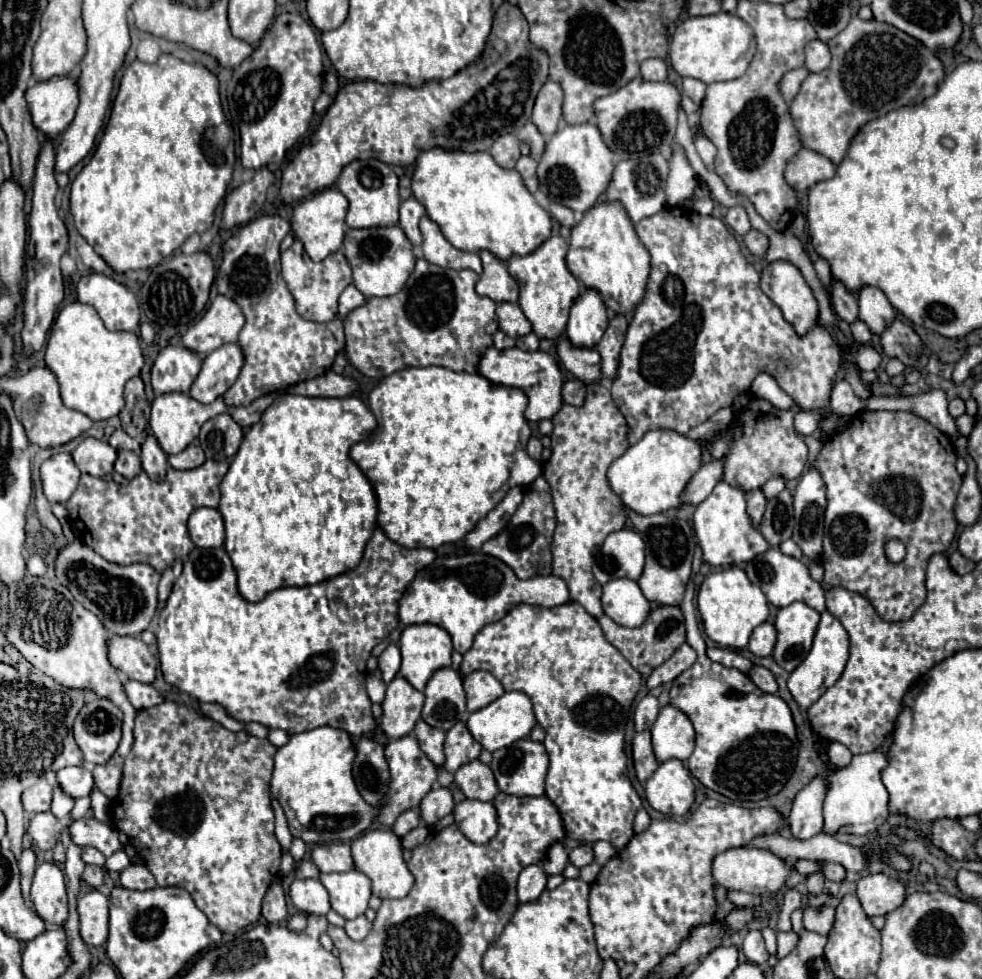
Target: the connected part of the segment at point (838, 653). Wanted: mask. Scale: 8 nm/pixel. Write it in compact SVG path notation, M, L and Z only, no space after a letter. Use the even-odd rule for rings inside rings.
M824 612L814 636L814 646L810 654L804 658L804 662L790 674L788 678L788 690L792 692L792 698L798 702L800 710L806 712L844 672L844 666L848 662L848 632L844 630L842 622L834 618L830 612Z

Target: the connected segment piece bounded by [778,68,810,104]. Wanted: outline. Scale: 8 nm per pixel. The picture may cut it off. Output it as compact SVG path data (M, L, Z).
M796 68L796 70L790 70L790 72L786 72L784 76L782 76L782 80L780 80L780 92L782 92L782 96L784 96L784 100L790 104L792 102L792 98L798 94L798 88L800 88L800 84L804 82L804 78L808 76L810 72L806 70L806 68Z

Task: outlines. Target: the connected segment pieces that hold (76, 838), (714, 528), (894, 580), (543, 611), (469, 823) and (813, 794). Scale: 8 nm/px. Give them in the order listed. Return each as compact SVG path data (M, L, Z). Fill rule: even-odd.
M80 818L68 822L68 834L78 846L94 846L106 858L122 848L118 840L118 830L112 830L108 824L98 822L96 818Z
M718 482L712 494L696 506L694 512L694 532L698 546L702 548L702 562L710 566L720 564L742 564L754 560L758 554L768 550L766 540L758 530L752 530L746 514L746 494L740 488L732 488L726 482Z
M862 410L848 424L830 436L814 466L826 482L826 520L824 520L824 584L842 586L864 596L888 622L910 620L926 602L926 566L934 554L946 552L956 536L958 522L954 518L954 502L962 484L956 472L956 452L948 436L936 430L924 418L904 410ZM896 538L906 546L902 562L890 562L886 544Z
M566 602L560 606L544 608L536 604L516 604L502 620L484 626L472 648L464 654L460 672L470 674L476 670L488 670L502 682L504 690L524 692L534 706L536 722L544 728L548 739L581 778L589 791L595 807L568 836L578 842L606 840L614 848L626 848L634 836L634 816L642 806L640 796L632 788L626 776L624 754L624 726L630 714L630 706L640 690L642 676L628 664L628 660L604 640L600 624L578 602Z
M462 800L456 810L456 824L464 830L464 836L476 844L484 844L498 832L498 814L492 802Z
M814 778L806 788L794 798L788 828L794 838L806 840L822 832L822 800L826 794L826 778Z

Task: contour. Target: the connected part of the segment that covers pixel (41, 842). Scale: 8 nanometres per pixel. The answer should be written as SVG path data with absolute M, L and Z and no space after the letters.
M52 812L34 814L28 826L28 834L40 850L52 850L60 838L60 832L62 832L62 824L56 820Z

